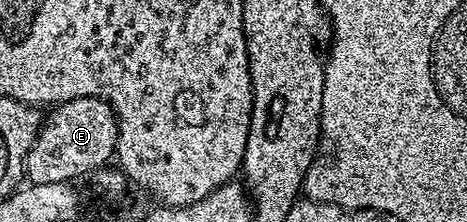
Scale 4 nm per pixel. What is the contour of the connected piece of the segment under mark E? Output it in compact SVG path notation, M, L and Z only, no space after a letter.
M86 96L54 105L46 113L37 138L23 163L26 179L32 184L70 184L86 172L102 169L107 159L115 156L119 121L115 112L101 98Z

